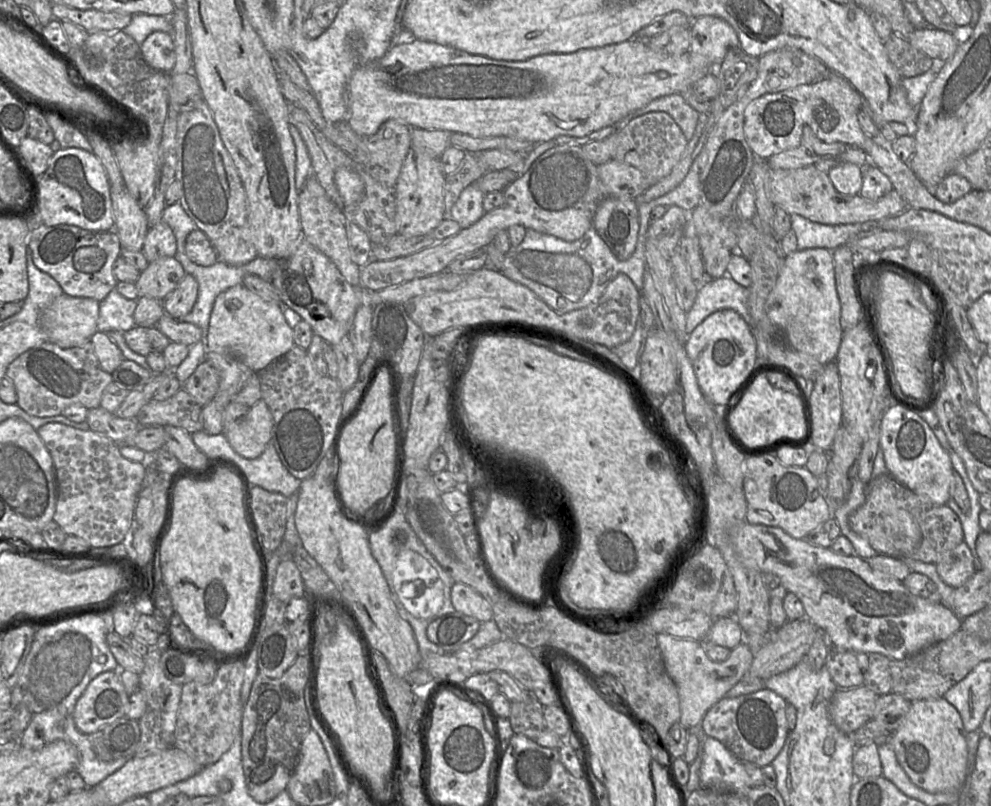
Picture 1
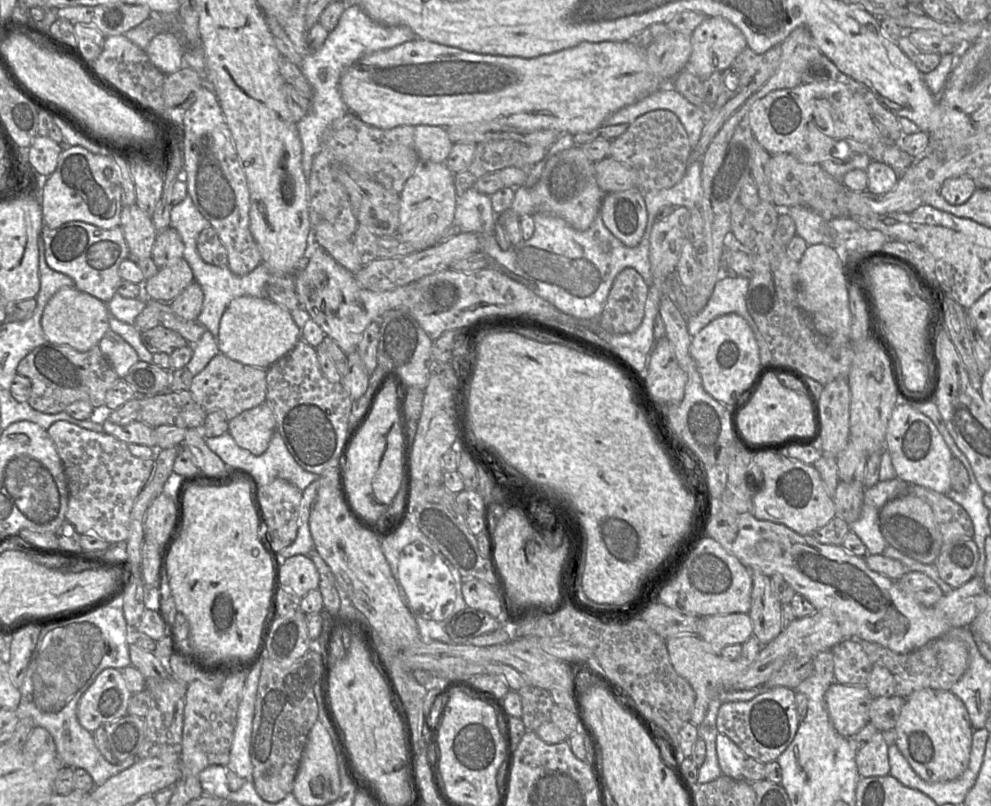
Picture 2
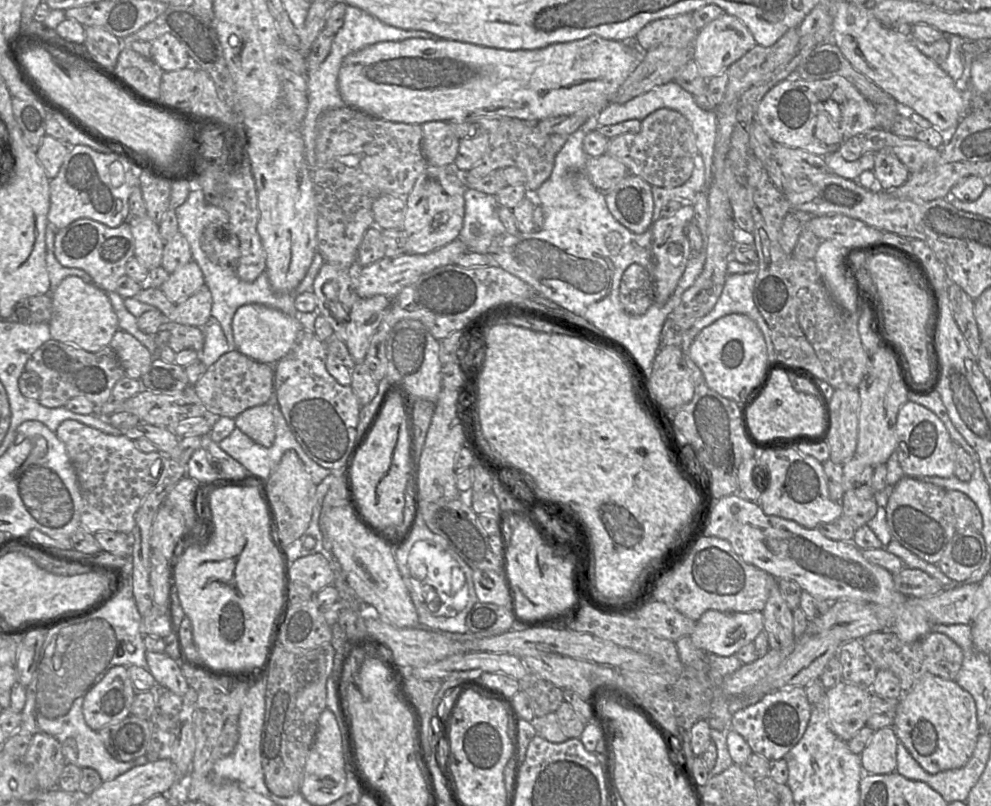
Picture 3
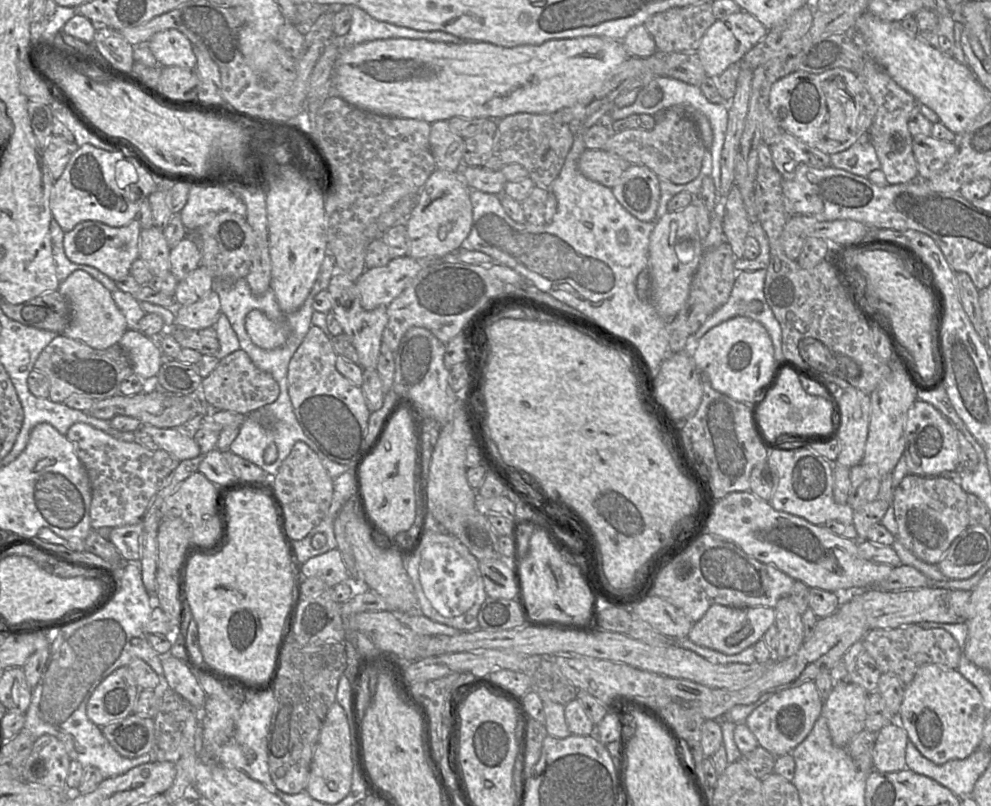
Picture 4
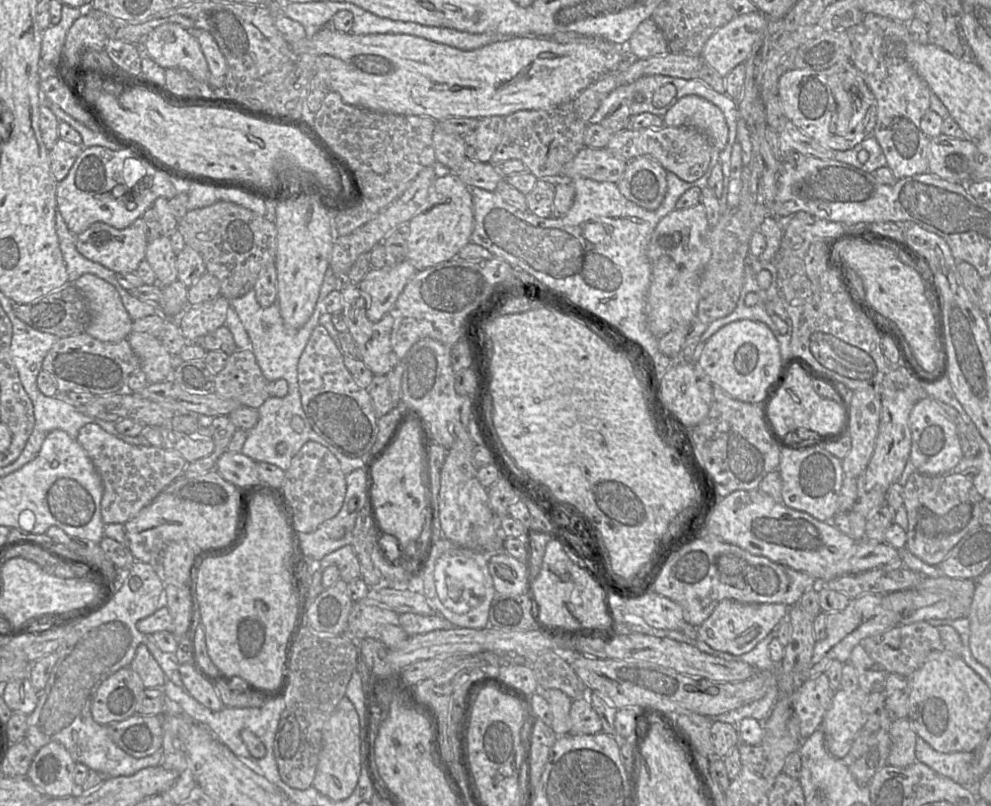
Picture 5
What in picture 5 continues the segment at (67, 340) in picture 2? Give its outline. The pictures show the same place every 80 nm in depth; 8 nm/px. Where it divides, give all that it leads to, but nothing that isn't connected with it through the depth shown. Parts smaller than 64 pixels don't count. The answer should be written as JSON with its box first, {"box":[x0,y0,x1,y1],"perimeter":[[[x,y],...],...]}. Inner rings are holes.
{"box":[73,274,132,342],"perimeter":[[[83,274],[73,284],[84,295],[90,314],[85,329],[103,342],[118,342],[132,332],[132,322],[116,288],[93,274]]]}

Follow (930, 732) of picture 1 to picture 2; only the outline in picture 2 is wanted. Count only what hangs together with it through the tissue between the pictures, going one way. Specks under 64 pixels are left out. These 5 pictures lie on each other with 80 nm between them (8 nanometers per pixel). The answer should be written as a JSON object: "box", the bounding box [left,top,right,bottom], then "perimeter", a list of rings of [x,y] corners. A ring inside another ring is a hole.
{"box":[888,689,974,783],"perimeter":[[[922,689],[905,699],[896,726],[888,735],[888,739],[897,746],[922,780],[928,783],[938,783],[954,780],[960,777],[967,769],[973,732],[974,729],[971,725],[968,711],[964,703],[955,694],[950,690]]]}

